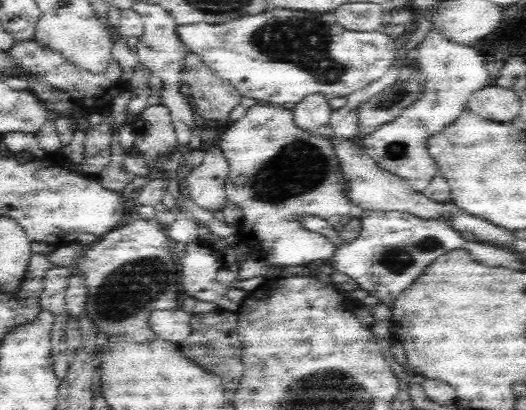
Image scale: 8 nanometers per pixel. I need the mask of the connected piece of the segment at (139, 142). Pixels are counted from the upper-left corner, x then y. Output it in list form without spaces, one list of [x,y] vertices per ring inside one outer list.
[[[162,103],[148,106],[131,124],[136,136],[134,148],[151,158],[164,158],[176,150],[177,135],[170,110]]]

